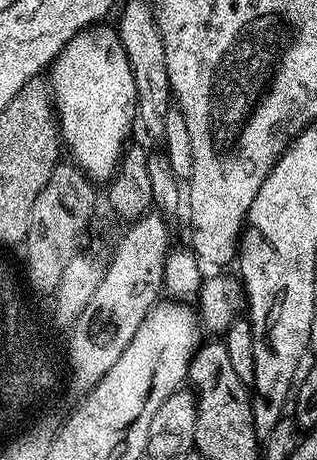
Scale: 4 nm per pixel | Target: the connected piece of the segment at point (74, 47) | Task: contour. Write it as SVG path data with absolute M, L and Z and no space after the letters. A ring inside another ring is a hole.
M84 30L72 37L71 40L65 44L62 51L56 55L56 59L50 65L50 72L52 71L52 88L50 87L50 100L54 105L54 116L58 121L58 136L64 144L68 147L68 152L72 155L71 163L76 166L87 177L89 181L104 180L108 182L115 177L118 171L118 165L121 163L122 157L126 152L126 145L129 143L128 135L132 132L132 123L135 125L138 120L138 109L136 106L136 82L135 76L132 73L132 66L128 61L128 55L124 53L124 47L120 45L120 37L115 31L112 32L92 32L96 30Z

